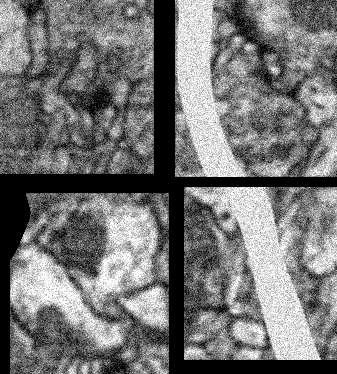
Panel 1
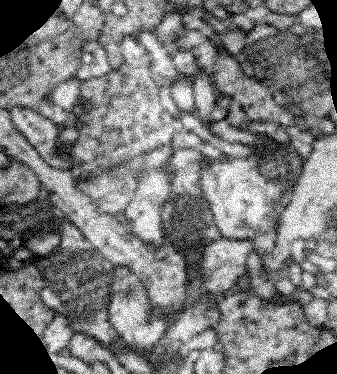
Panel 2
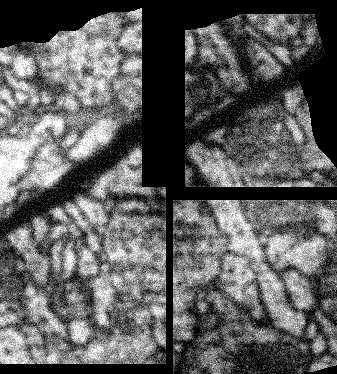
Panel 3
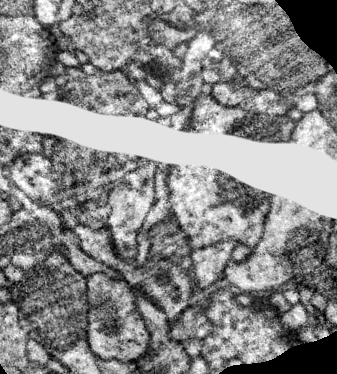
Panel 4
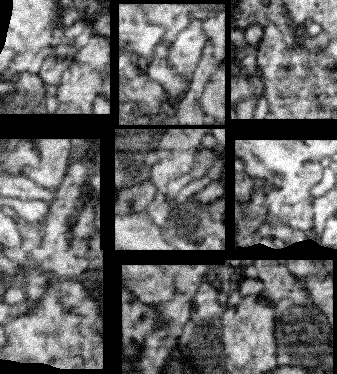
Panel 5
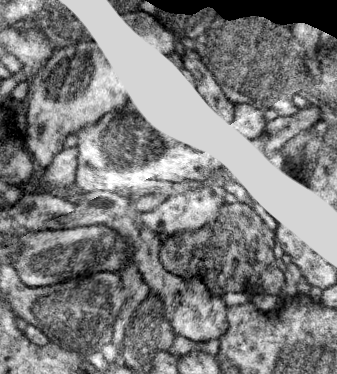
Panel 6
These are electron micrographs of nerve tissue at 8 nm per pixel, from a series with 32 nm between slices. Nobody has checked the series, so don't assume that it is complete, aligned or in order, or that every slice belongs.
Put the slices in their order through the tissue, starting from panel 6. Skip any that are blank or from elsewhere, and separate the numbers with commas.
6, 4, 1, 3, 2, 5

